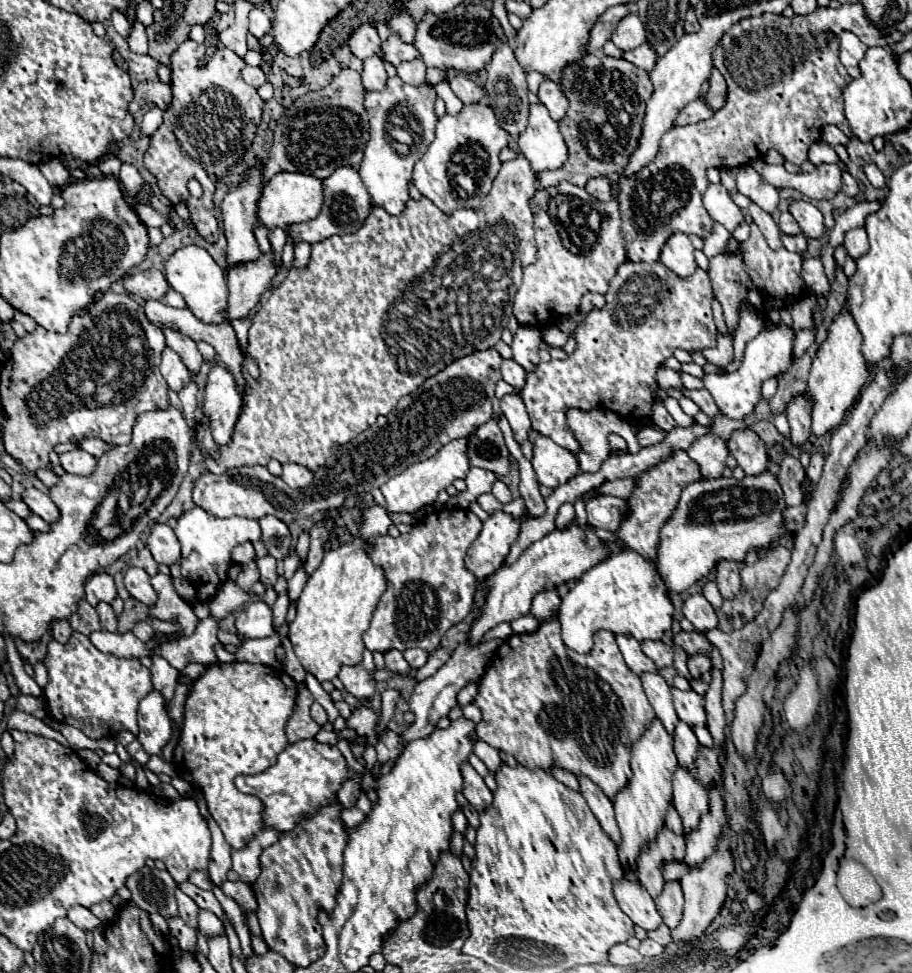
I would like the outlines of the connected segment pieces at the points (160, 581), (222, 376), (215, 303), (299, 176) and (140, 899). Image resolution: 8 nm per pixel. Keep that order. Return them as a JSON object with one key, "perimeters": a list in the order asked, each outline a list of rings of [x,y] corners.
{"perimeters":[[[[158,573],[152,577],[152,587],[158,595],[158,601],[150,607],[150,617],[160,621],[172,621],[180,627],[178,633],[164,633],[168,641],[176,641],[180,637],[188,637],[194,633],[198,619],[194,617],[190,605],[176,593],[172,579],[164,573]]],[[[218,363],[208,375],[208,385],[204,389],[204,411],[206,417],[210,417],[212,435],[218,447],[224,447],[232,441],[240,409],[242,397],[238,393],[238,387],[228,369]]],[[[186,245],[174,255],[170,255],[170,259],[166,261],[166,281],[176,293],[182,295],[188,309],[202,323],[222,323],[226,319],[226,279],[222,269],[216,265],[216,261],[208,255],[206,249],[198,245]]],[[[278,173],[274,175],[262,189],[258,199],[258,223],[276,229],[276,227],[288,227],[292,223],[310,221],[320,213],[322,205],[322,181],[304,173]]],[[[142,867],[138,873],[128,877],[126,887],[132,893],[130,901],[136,903],[138,909],[148,913],[160,913],[166,919],[176,917],[176,881],[170,877],[168,871]]]]}

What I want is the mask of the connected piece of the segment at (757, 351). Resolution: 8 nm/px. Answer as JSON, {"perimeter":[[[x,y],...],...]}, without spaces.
{"perimeter":[[[776,325],[770,331],[762,331],[758,333],[752,341],[746,343],[746,355],[742,359],[742,365],[728,375],[704,375],[704,387],[710,391],[710,395],[716,401],[718,411],[728,417],[728,419],[746,419],[754,407],[760,401],[760,387],[762,381],[770,379],[770,377],[778,377],[782,371],[786,371],[790,367],[790,359],[792,359],[792,341],[794,341],[796,333],[790,327],[784,325]]]}

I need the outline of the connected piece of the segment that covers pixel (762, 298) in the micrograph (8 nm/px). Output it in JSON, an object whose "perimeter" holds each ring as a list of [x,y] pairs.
{"perimeter":[[[752,223],[750,225],[750,237],[742,243],[738,243],[736,251],[722,251],[714,257],[710,257],[708,277],[714,291],[714,297],[722,305],[724,321],[726,321],[726,333],[716,335],[716,345],[700,349],[696,353],[704,355],[708,363],[726,367],[734,361],[734,347],[732,347],[732,333],[738,327],[738,319],[742,311],[750,311],[756,307],[758,313],[768,315],[772,309],[790,307],[794,301],[802,299],[806,295],[806,285],[802,279],[802,255],[800,253],[788,253],[786,249],[770,249],[764,243],[764,237],[760,229]]]}

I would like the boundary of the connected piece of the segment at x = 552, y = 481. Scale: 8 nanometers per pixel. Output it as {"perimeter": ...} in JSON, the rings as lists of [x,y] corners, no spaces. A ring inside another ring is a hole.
{"perimeter":[[[536,433],[532,445],[534,445],[532,467],[536,471],[540,485],[554,489],[580,473],[576,455],[560,445],[556,445],[550,437]]]}

